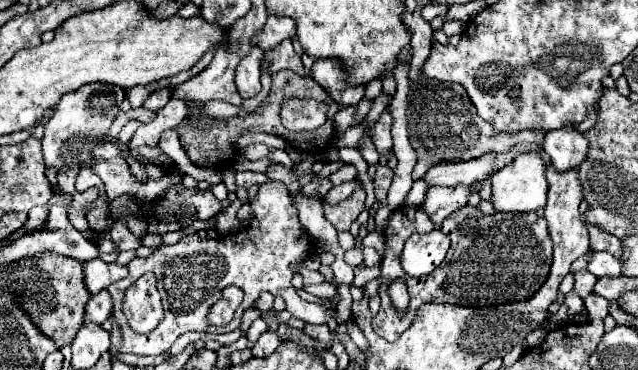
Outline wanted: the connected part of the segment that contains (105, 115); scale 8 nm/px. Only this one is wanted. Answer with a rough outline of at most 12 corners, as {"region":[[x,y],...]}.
{"region":[[93,82],[65,94],[45,122],[43,160],[79,170],[125,98]]}

